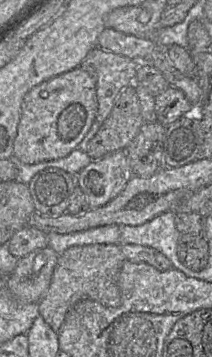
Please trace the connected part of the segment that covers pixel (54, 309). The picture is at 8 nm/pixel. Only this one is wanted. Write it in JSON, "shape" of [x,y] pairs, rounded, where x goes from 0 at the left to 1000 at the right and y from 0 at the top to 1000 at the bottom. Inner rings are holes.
{"shape":[[[415,683],[302,700],[278,711],[222,818],[175,849],[184,885],[274,930],[321,868],[387,838],[434,838],[500,860],[561,857],[557,768],[590,728],[566,683]]]}

